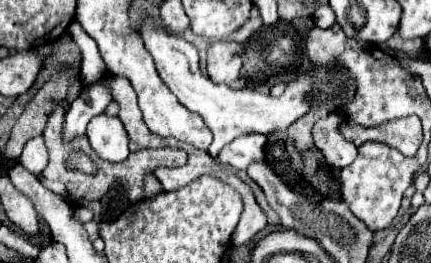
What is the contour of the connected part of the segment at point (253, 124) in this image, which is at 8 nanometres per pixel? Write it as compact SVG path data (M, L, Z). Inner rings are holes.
M145 18L139 24L139 36L143 38L147 50L151 52L157 72L161 76L161 80L171 88L171 92L179 98L179 102L199 114L203 118L203 122L207 124L207 128L213 132L213 142L209 146L209 154L217 156L221 146L231 142L231 138L235 138L235 134L247 134L247 130L257 130L261 134L267 134L271 130L287 130L297 118L305 116L311 106L309 106L309 96L313 92L313 76L309 76L307 72L297 74L287 86L285 92L281 96L263 96L251 88L229 88L223 84L213 84L207 76L201 74L199 70L199 56L197 50L185 42L179 36L171 36L165 30L161 30L151 18Z

